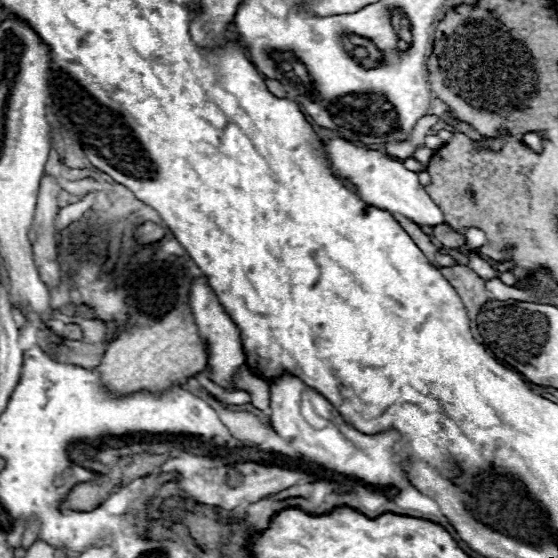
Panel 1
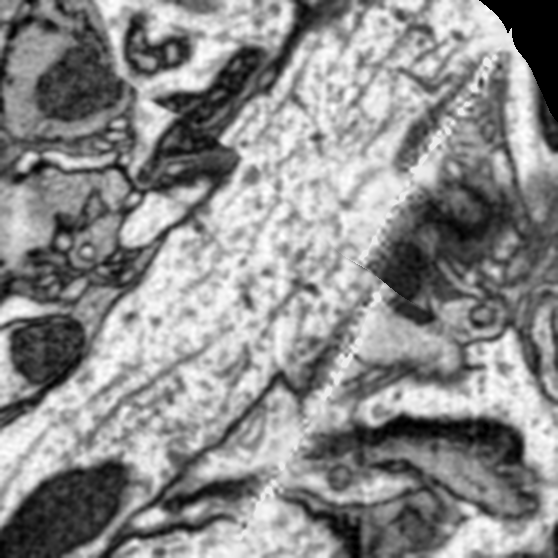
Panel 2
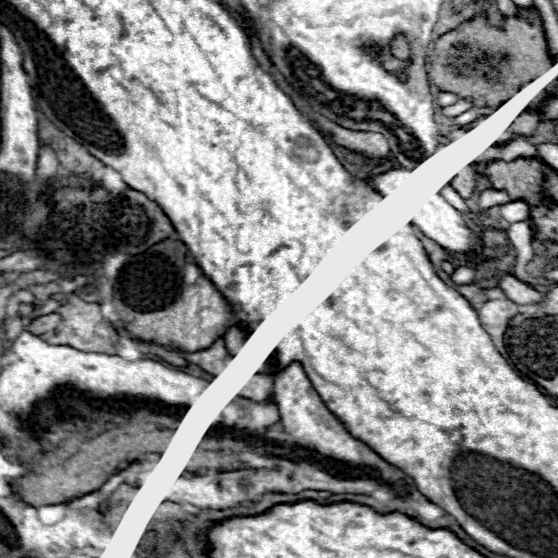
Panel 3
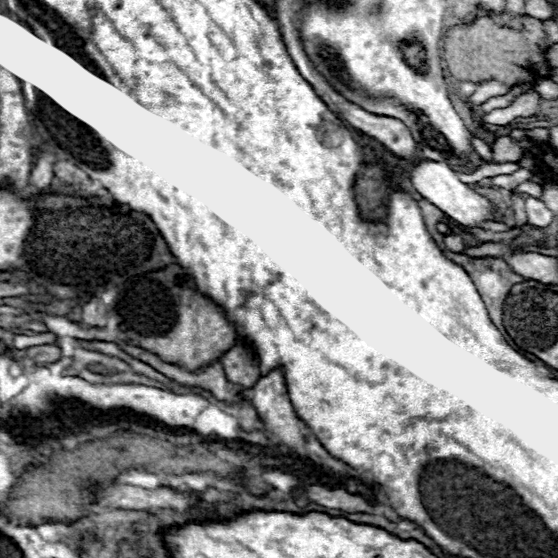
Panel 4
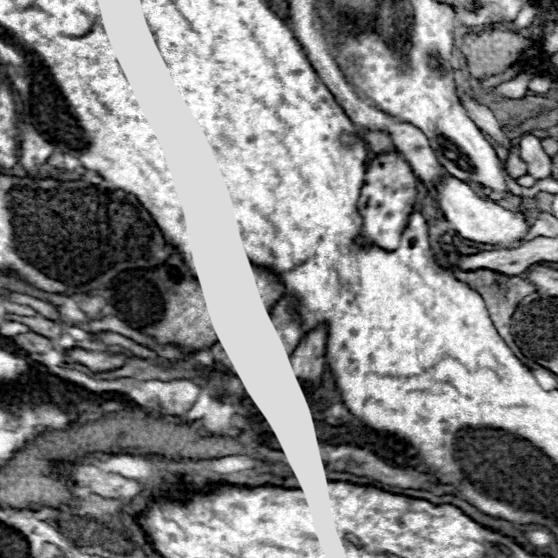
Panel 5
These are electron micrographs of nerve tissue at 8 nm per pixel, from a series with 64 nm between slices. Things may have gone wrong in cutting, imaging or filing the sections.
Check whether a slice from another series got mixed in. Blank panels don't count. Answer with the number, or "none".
none

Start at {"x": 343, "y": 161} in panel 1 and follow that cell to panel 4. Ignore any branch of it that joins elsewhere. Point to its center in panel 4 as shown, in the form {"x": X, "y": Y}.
{"x": 434, "y": 180}

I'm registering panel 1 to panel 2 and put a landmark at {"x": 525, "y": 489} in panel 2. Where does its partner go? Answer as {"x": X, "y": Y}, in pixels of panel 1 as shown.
{"x": 50, "y": 489}

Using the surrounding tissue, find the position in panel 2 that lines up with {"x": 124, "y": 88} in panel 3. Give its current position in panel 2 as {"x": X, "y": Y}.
{"x": 405, "y": 97}

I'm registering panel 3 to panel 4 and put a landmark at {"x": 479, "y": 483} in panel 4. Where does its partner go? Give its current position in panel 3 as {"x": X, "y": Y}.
{"x": 511, "y": 471}

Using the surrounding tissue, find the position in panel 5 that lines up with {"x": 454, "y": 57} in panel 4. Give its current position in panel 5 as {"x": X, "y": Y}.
{"x": 467, "y": 60}

